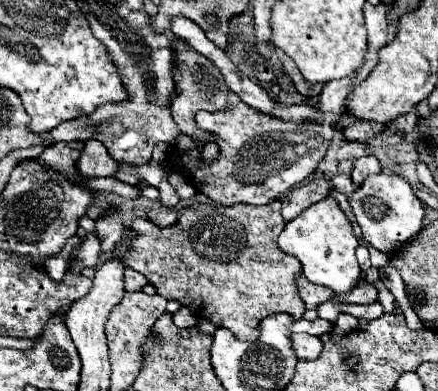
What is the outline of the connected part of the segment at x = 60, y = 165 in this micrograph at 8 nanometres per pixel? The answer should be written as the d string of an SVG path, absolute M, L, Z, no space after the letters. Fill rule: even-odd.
M85 141L55 143L51 147L45 147L45 151L39 157L33 157L31 161L47 165L47 169L55 173L63 173L63 177L71 181L81 181L77 179L77 169L75 169L75 155L81 155L81 147L85 147Z

